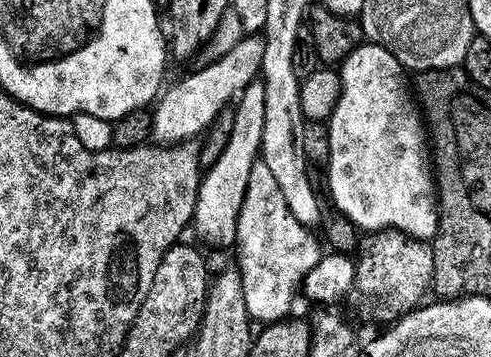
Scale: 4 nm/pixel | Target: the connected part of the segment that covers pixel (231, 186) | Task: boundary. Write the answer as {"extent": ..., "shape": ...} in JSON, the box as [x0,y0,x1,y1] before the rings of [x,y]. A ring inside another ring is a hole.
{"extent":[195,107,265,249],"shape":[[[260,107],[245,108],[238,114],[237,120],[242,128],[233,132],[229,145],[221,152],[221,157],[213,164],[213,169],[204,173],[201,181],[201,191],[198,194],[195,229],[213,248],[231,249],[237,243],[237,227],[239,226],[240,212],[243,210],[245,195],[248,192],[248,180],[251,178],[251,170],[255,164],[249,160],[249,156],[258,159],[259,152],[253,148],[253,128],[262,131],[265,126],[265,114]]]}

